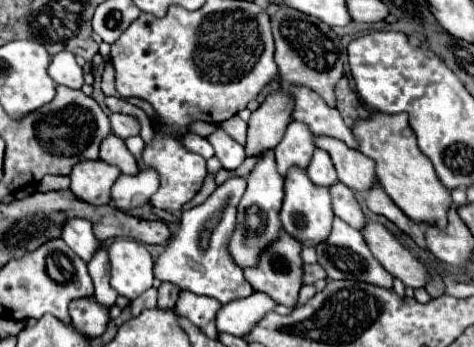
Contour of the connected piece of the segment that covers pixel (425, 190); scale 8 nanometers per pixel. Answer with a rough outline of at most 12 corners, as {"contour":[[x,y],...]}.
{"contour":[[407,115],[357,121],[359,151],[417,225],[445,229],[453,199]]}

